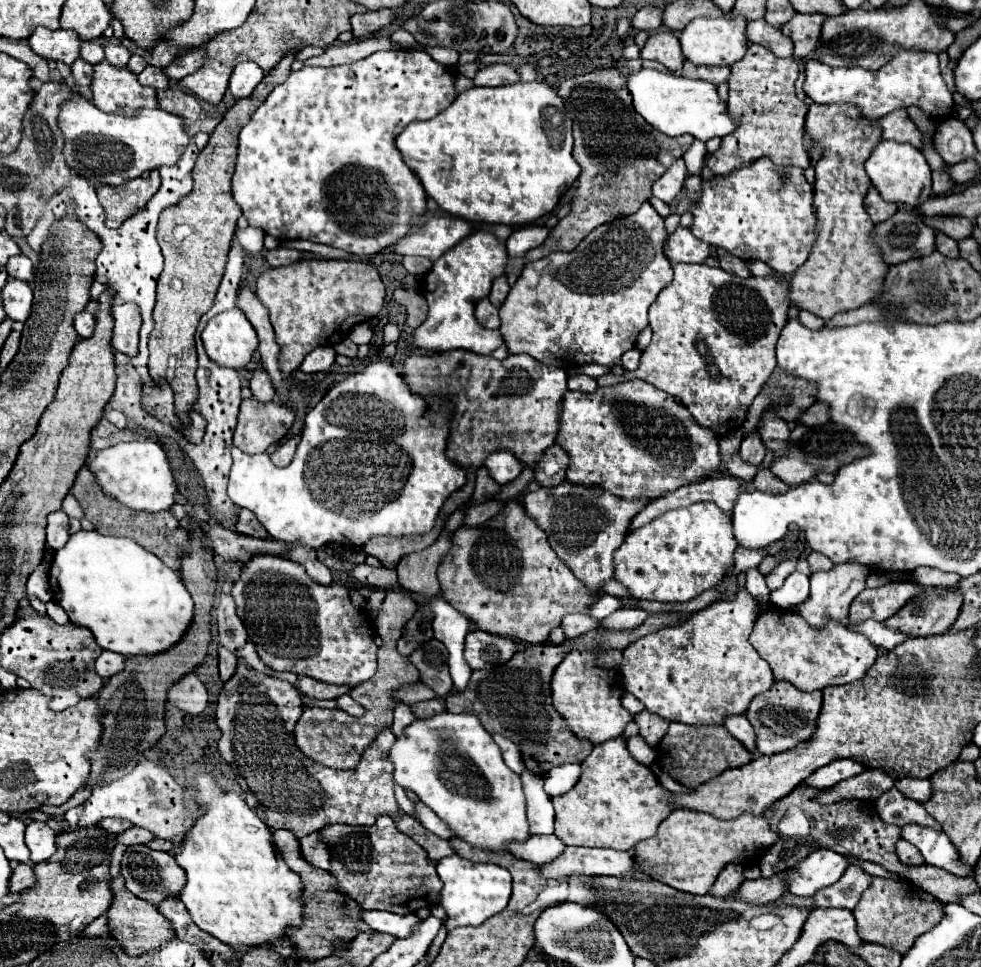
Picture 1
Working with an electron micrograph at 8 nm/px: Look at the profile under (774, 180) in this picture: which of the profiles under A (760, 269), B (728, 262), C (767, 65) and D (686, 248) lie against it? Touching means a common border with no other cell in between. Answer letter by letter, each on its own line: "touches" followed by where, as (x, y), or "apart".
A: touches (765, 263)
B: touches (732, 254)
C: touches (758, 159)
D: touches (699, 239)

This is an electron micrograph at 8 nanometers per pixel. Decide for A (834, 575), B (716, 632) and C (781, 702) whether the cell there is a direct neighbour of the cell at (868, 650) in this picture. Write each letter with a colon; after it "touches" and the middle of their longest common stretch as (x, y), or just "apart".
A: touches (814, 625)
B: touches (757, 651)
C: touches (797, 687)

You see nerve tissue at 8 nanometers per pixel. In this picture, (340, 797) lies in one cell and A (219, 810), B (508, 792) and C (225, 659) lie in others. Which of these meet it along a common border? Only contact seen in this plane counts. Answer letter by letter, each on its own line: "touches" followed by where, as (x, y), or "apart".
A: touches (255, 811)
B: touches (392, 761)
C: touches (234, 671)

